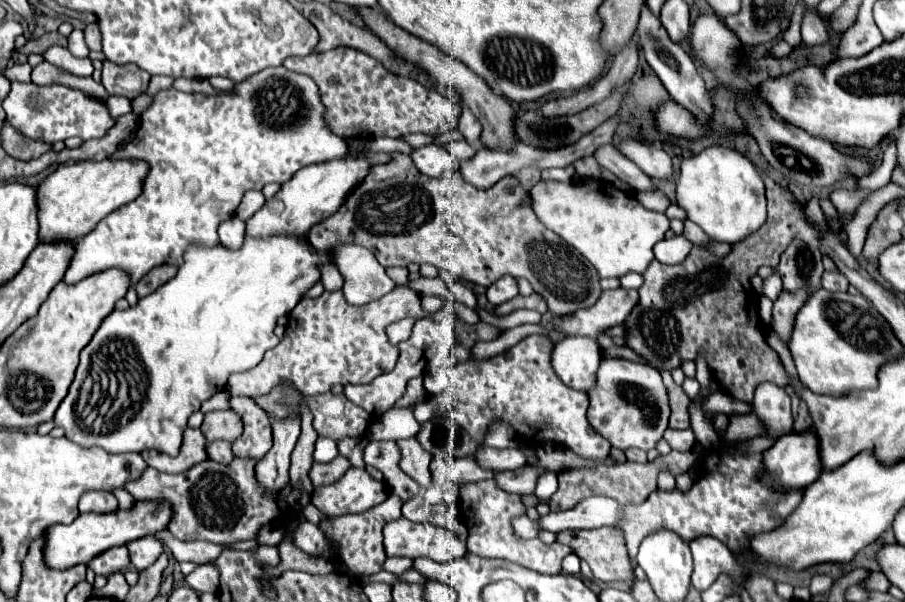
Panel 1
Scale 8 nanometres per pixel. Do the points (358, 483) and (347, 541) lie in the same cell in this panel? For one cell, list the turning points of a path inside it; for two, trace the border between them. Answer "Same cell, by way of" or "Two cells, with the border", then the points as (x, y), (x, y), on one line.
Two cells, with the border (329, 517), (366, 512), (366, 510), (387, 500), (390, 492)

